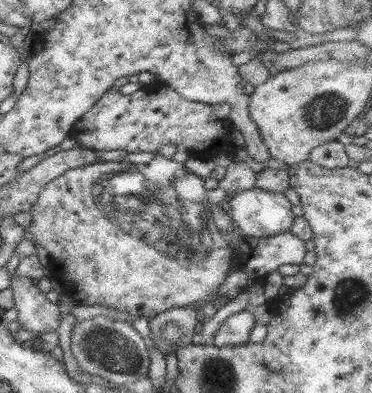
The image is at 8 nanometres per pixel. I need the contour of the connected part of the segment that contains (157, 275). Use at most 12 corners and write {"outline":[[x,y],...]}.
{"outline":[[64,171],[23,239],[82,305],[153,317],[230,269],[203,179]]}

